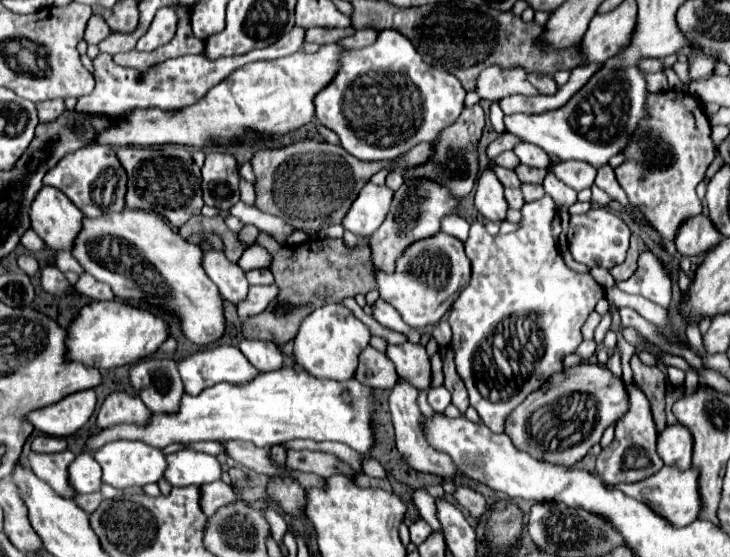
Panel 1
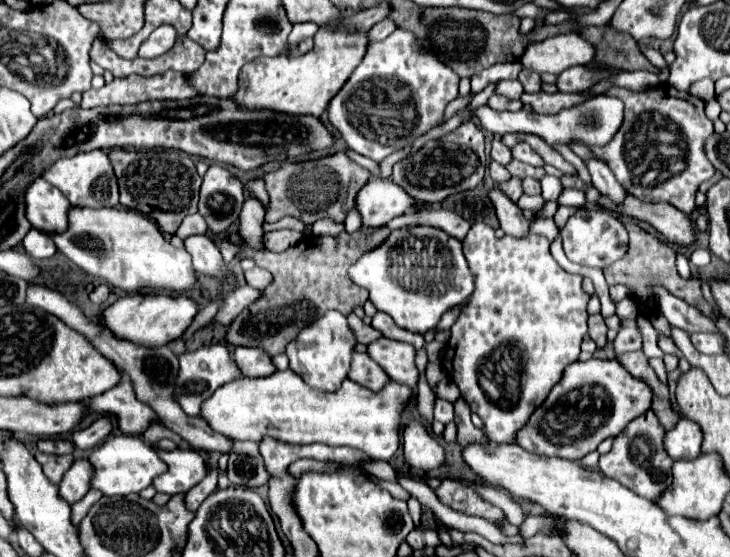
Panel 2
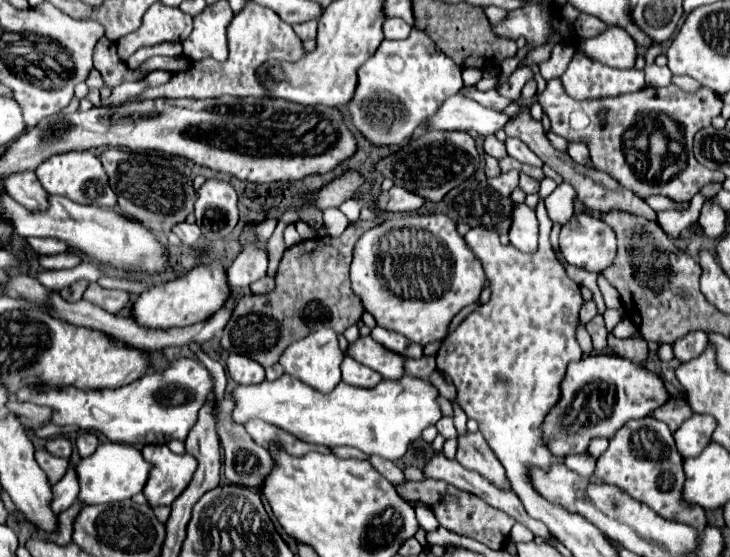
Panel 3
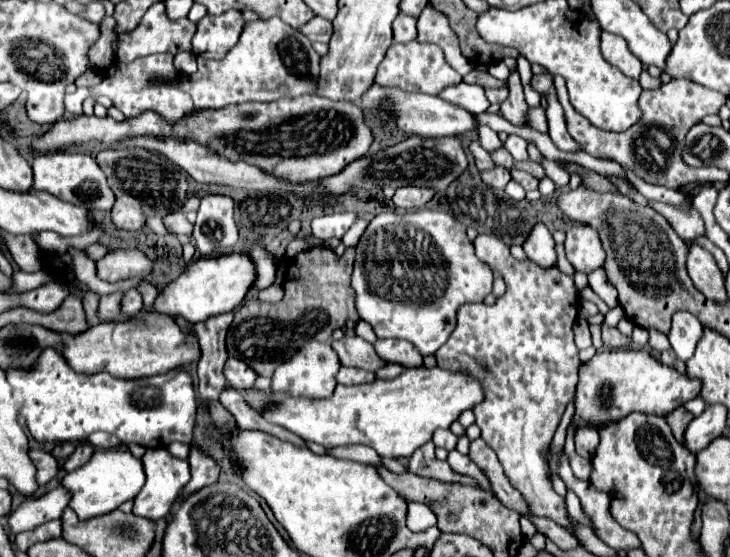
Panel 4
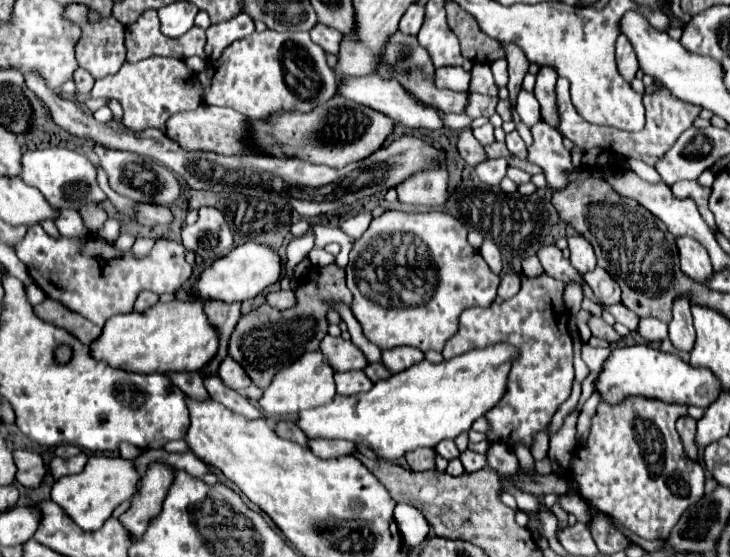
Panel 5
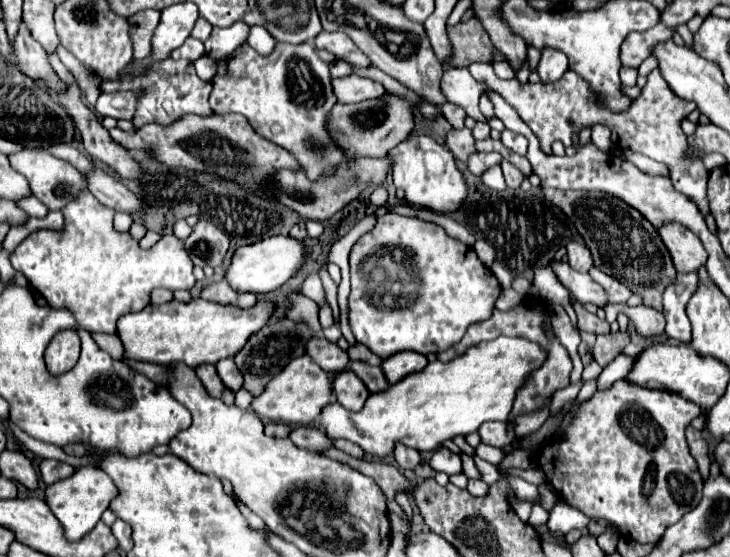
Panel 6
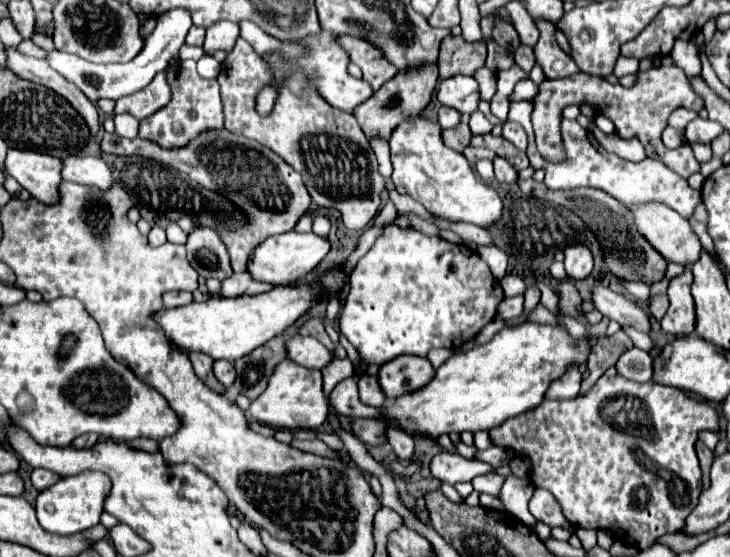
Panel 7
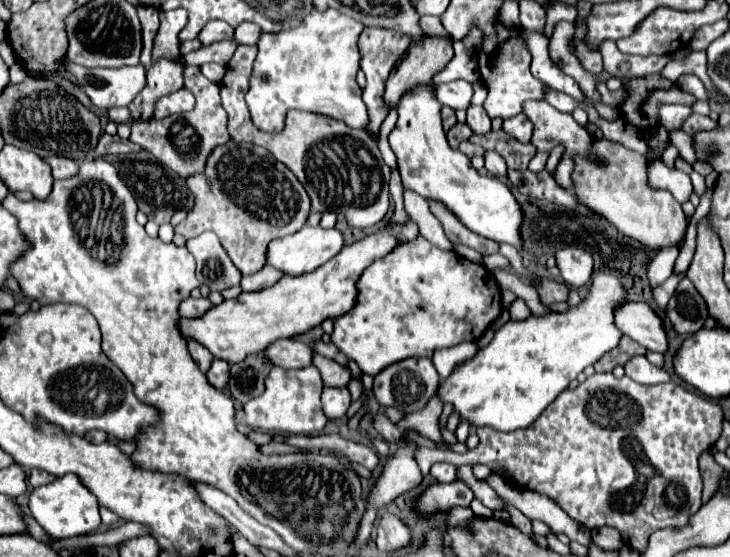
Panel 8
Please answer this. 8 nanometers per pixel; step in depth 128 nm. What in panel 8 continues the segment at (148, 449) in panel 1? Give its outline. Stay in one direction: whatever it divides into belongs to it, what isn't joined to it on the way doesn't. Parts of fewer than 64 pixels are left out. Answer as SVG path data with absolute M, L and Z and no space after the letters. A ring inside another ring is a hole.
M72 474L56 478L48 486L34 488L28 498L28 508L30 508L32 516L36 518L36 522L44 528L44 532L50 534L52 538L58 538L58 540L90 534L90 532L98 530L102 524L100 514L98 514L98 500Z

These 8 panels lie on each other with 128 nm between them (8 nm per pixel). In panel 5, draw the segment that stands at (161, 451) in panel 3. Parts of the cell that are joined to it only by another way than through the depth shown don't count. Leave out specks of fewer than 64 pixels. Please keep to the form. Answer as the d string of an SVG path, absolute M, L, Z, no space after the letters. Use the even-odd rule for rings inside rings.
M152 464L142 476L142 488L132 498L132 506L118 518L126 528L132 540L138 540L148 526L148 520L160 512L160 504L164 500L164 492L168 492L168 484L172 482L172 468L166 464Z

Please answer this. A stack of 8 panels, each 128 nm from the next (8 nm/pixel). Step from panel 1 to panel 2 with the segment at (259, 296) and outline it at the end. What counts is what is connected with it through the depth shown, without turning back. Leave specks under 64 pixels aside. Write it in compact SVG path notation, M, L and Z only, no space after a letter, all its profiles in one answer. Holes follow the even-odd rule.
M250 286L236 288L232 294L228 294L224 298L224 302L218 308L218 314L214 316L212 322L228 326L244 308L248 308L248 304L252 304L252 300L256 300L256 296L260 296L260 290L254 290Z

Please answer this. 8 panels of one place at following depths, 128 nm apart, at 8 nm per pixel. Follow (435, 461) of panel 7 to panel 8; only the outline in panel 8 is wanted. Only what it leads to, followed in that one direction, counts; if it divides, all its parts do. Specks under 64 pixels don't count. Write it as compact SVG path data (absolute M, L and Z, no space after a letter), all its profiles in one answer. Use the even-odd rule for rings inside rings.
M446 462L434 464L430 468L430 474L436 478L436 482L452 482L452 480L456 480L456 466L446 464Z

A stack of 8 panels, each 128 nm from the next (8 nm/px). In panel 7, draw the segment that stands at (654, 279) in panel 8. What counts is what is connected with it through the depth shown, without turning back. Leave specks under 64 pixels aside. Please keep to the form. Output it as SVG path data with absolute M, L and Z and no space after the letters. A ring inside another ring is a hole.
M628 282L626 288L628 288L628 292L630 292L632 296L636 296L640 302L646 302L648 296L650 296L650 284L646 284L646 282Z

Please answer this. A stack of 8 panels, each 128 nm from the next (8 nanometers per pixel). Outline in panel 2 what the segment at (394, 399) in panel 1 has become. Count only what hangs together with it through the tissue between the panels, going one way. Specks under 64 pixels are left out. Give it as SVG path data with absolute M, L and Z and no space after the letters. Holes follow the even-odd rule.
M410 422L404 428L404 456L406 456L406 462L420 472L434 470L428 466L442 466L444 464L442 446L422 426L422 422Z

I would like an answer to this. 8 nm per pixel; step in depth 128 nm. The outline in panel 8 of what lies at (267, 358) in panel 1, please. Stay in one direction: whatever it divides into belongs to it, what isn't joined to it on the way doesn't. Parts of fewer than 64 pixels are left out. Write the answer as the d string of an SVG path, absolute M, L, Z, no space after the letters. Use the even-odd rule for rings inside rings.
M216 358L210 366L210 370L206 372L206 378L214 388L224 388L228 384L228 370L230 370L228 362Z

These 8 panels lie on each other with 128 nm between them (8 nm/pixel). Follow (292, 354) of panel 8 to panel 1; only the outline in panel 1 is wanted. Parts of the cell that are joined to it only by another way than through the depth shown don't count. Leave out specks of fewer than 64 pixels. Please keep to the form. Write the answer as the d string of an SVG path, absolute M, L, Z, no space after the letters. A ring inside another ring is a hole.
M396 344L386 348L386 356L394 362L396 372L400 378L408 380L418 390L428 390L432 380L430 370L430 358L426 354L426 348L420 344Z

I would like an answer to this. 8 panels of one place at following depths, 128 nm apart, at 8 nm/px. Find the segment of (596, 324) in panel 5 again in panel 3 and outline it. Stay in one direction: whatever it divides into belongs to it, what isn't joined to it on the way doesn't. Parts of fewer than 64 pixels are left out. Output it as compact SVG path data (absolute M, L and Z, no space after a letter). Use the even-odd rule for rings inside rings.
M608 334L608 350L618 354L618 356L624 356L632 362L638 362L638 364L642 364L648 356L648 344L646 344L644 338L622 340L622 338L616 338L616 336Z

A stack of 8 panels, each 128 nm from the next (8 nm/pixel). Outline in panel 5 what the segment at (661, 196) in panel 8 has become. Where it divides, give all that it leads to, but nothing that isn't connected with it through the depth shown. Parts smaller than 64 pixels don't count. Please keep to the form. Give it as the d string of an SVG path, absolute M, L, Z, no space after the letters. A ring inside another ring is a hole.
M678 236L676 246L680 254L680 268L686 276L696 282L702 282L706 276L712 274L710 256L698 240L694 240L692 236Z

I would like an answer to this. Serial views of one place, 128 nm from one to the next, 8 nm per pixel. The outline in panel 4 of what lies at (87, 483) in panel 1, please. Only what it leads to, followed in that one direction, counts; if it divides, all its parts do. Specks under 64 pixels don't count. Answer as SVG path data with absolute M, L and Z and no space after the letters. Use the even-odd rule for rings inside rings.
M56 488L38 500L24 500L10 516L8 530L12 534L34 530L50 520L58 520L60 512L68 506L68 492L64 488Z

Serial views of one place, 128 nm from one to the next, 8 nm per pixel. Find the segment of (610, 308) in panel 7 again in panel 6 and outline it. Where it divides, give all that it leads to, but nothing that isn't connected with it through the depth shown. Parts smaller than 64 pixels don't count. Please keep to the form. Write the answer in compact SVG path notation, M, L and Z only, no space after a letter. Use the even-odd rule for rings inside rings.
M552 262L552 270L578 302L582 302L582 304L592 302L598 308L604 308L608 304L608 296L606 296L604 288L600 284L596 284L590 278L590 274L576 272L576 270L568 268L568 264L562 264L562 262Z

